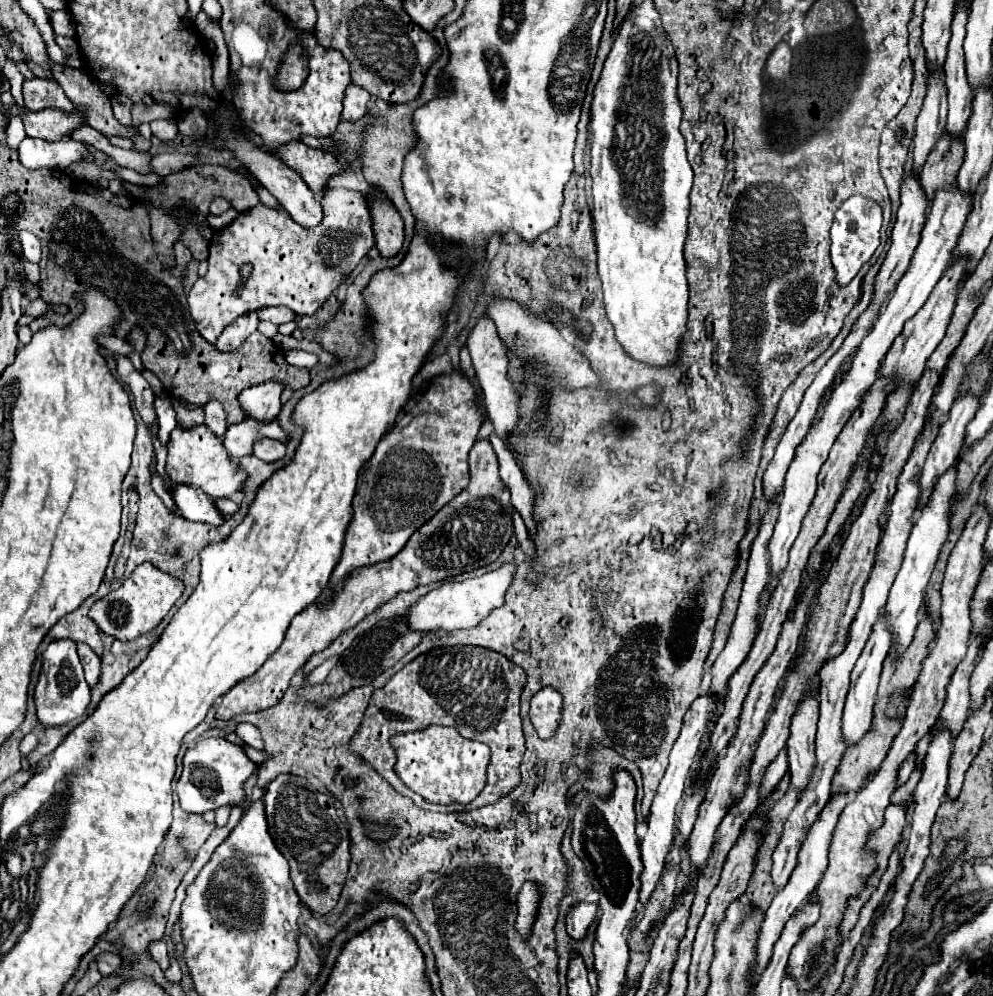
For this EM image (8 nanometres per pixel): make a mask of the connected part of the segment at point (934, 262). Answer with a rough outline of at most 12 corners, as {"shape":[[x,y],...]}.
{"shape":[[940,188],[920,244],[850,370],[786,472],[772,582],[816,494],[818,470],[906,320],[950,264],[972,198]]}

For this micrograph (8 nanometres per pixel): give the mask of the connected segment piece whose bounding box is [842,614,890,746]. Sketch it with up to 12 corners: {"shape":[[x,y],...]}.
{"shape":[[880,614],[852,670],[844,706],[846,744],[870,728],[890,632]]}

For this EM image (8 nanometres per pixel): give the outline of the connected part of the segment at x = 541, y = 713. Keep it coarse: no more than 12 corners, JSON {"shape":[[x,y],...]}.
{"shape":[[550,686],[530,700],[530,722],[542,740],[560,726],[562,694]]}

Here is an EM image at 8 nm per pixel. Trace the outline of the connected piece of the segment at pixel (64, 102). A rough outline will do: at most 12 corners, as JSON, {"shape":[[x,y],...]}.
{"shape":[[50,78],[26,80],[28,110],[70,106],[64,90]]}

